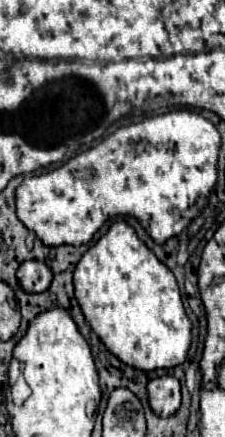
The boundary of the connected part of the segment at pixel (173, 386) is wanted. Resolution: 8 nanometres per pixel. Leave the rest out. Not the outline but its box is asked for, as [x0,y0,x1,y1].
[147,375,181,417]

